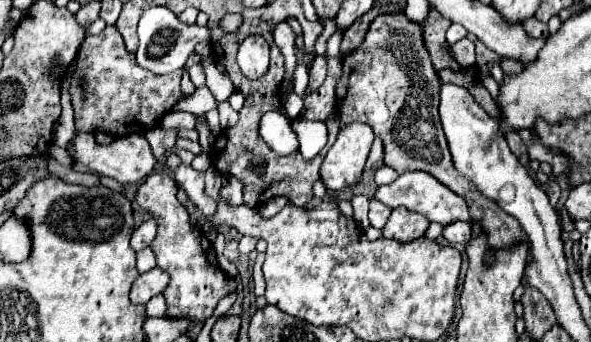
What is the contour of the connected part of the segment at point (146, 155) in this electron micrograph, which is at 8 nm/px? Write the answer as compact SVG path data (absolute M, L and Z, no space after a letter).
M75 134L71 142L77 162L87 166L91 172L97 172L99 176L115 178L121 184L139 184L155 168L155 156L143 134L127 134L125 138L115 138L109 146L97 146L97 142L93 142L93 134Z

